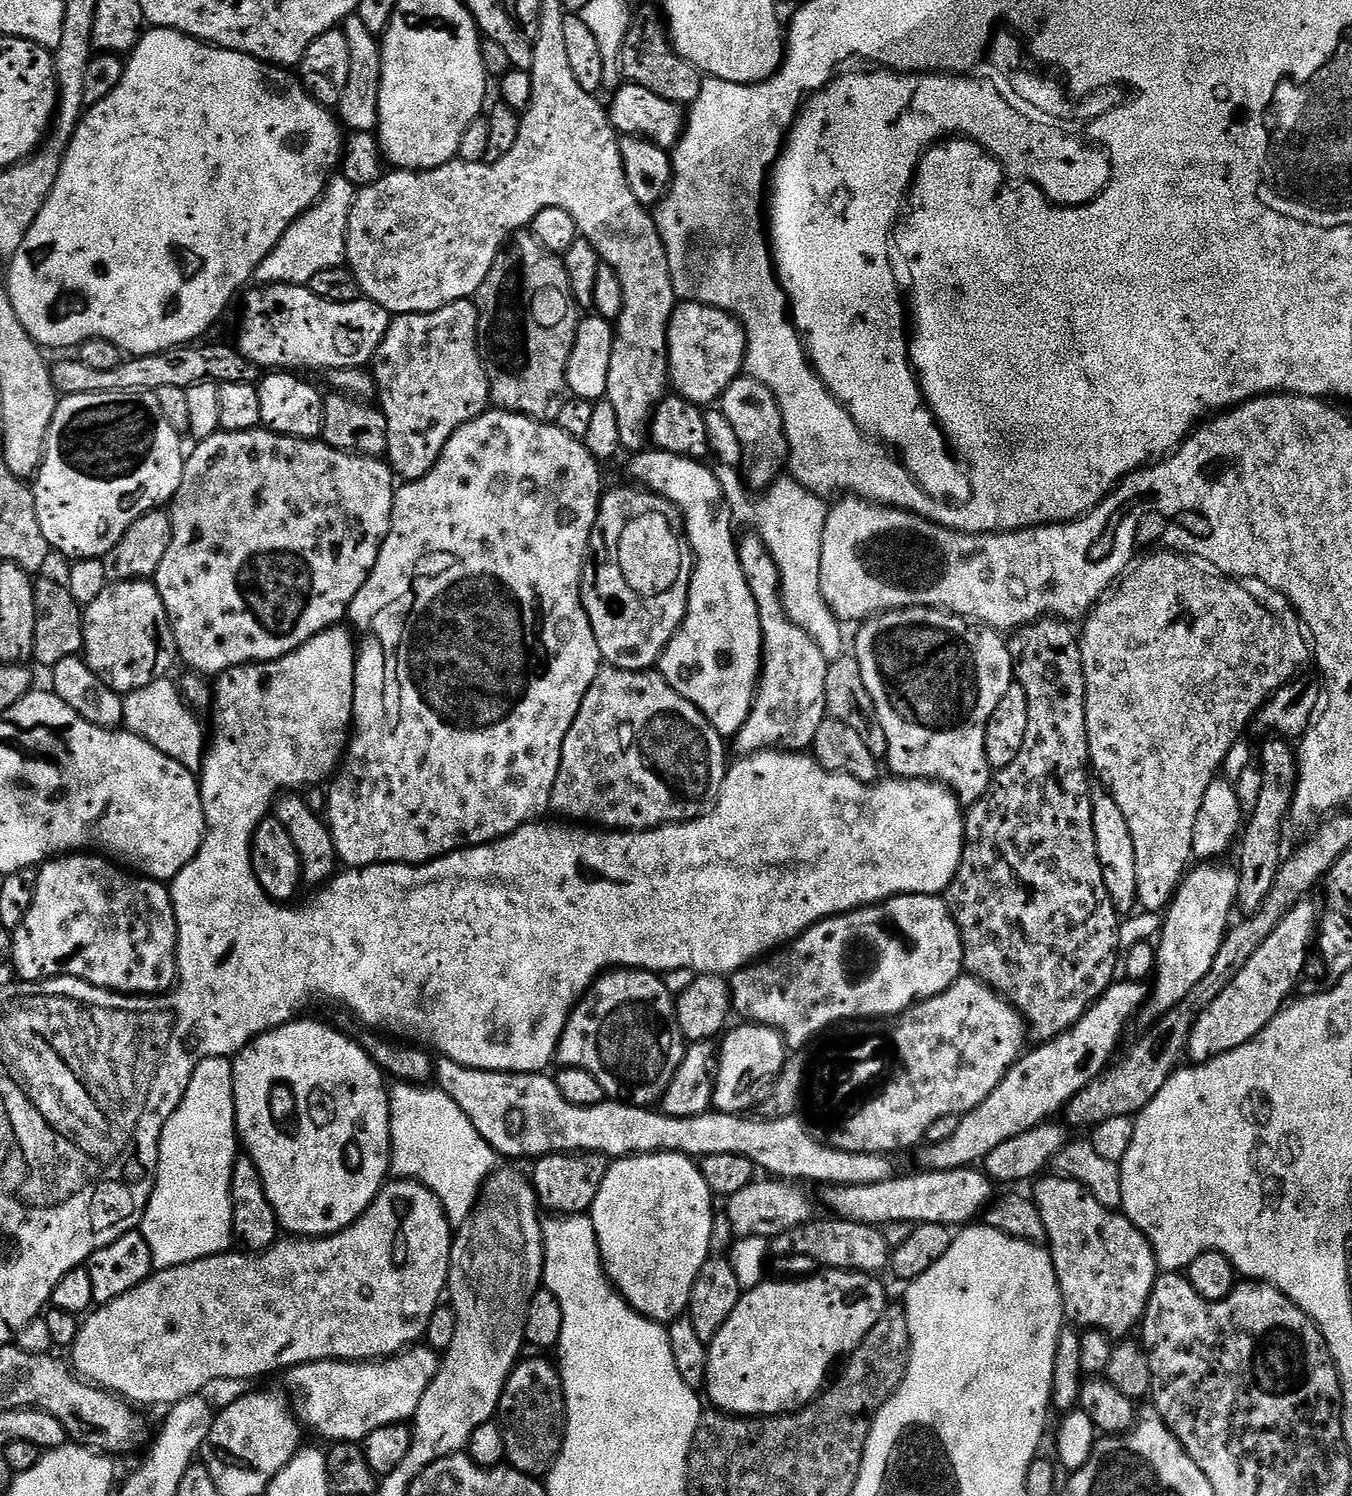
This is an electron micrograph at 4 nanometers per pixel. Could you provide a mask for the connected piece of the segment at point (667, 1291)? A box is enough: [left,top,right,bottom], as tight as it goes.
[590,1152,714,1322]

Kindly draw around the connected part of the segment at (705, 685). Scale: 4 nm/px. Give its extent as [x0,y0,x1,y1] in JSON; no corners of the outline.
[628,450,764,738]

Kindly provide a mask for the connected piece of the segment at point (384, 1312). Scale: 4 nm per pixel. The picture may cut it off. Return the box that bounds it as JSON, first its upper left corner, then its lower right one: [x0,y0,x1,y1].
[70,1178,454,1406]

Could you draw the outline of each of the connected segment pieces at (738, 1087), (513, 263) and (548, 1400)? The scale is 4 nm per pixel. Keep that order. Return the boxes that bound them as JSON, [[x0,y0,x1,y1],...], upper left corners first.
[[712,1022,790,1116],[474,230,578,422],[498,1355,568,1478]]

